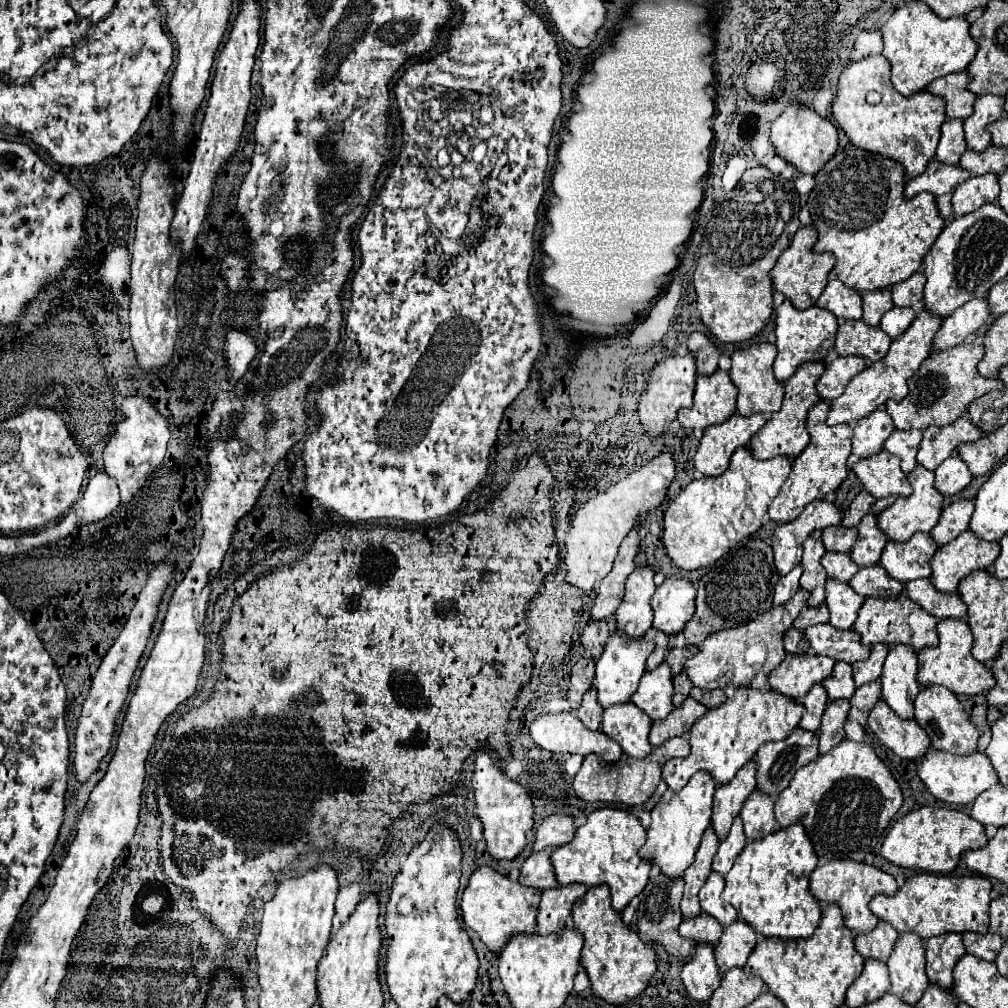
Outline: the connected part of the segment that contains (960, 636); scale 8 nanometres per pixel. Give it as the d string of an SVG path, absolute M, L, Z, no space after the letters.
M940 620L938 622L938 646L936 648L928 648L918 652L918 682L922 688L940 684L946 686L948 690L952 690L954 694L962 694L962 696L976 696L976 694L984 694L992 688L994 684L994 676L990 672L990 668L982 662L978 662L972 656L972 632L970 626L966 624L966 620Z

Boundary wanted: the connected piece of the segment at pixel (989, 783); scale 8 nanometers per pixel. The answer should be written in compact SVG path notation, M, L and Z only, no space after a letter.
M928 750L928 754L922 756L922 760L918 760L918 776L922 778L922 782L926 784L926 788L936 800L942 800L948 804L970 804L976 800L978 794L982 794L984 790L992 788L998 782L998 776L992 770L990 760L982 752L956 758L948 752Z

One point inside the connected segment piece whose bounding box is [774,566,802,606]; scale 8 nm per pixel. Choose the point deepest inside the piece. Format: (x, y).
(787, 586)

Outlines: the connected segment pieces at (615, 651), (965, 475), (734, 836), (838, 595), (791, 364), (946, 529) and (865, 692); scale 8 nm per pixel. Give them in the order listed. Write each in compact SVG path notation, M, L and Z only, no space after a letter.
M612 630L608 644L604 648L602 658L596 662L596 690L598 690L598 704L602 708L610 708L614 704L630 702L632 694L638 688L638 682L644 674L644 666L648 656L652 654L652 644L646 640L626 640L624 634Z
M952 454L950 458L946 458L936 470L934 470L936 478L936 490L946 494L958 494L960 490L964 490L968 486L968 482L972 480L972 474L968 470L968 466L964 464L964 460L958 454Z
M738 816L738 818L734 820L732 830L730 830L730 834L726 836L726 840L720 842L720 846L718 846L718 852L716 852L716 856L714 856L712 870L714 870L714 872L720 872L722 876L726 876L728 870L732 868L732 864L734 864L734 858L742 852L744 846L746 846L746 836L744 836L744 828L742 828L740 816Z
M828 578L826 582L826 606L830 610L830 624L834 628L842 628L842 630L850 630L858 610L864 604L864 598L860 594L856 594L848 584L836 582L832 578Z
M784 300L776 314L776 348L778 356L774 360L774 376L778 382L786 382L800 364L804 362L822 362L828 352L834 348L834 336L838 330L838 320L832 312L812 306L808 310L796 310L792 302Z
M958 500L958 502L946 506L942 510L942 516L940 516L938 524L930 530L932 540L938 546L944 546L950 540L954 540L956 536L960 536L960 532L968 530L972 512L974 512L974 502L972 500Z
M874 680L874 682L860 686L854 692L854 696L850 698L852 708L848 712L848 720L854 720L854 722L866 726L866 718L878 700L880 700L880 680Z

